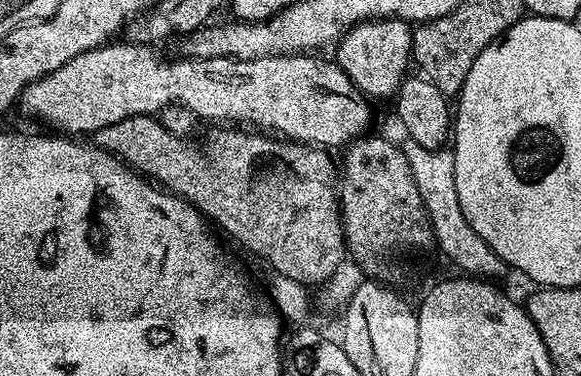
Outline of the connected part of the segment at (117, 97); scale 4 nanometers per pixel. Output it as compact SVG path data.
M116 40L106 46L99 46L90 52L82 52L78 56L74 56L74 60L70 60L67 64L62 64L62 68L57 68L55 72L50 72L46 76L42 76L38 80L34 80L34 84L30 84L20 94L18 103L19 109L24 109L32 118L37 118L40 122L45 122L45 127L53 128L58 132L65 132L70 136L95 136L102 128L106 128L110 124L118 124L118 120L126 120L135 114L159 115L170 104L184 106L190 112L196 115L197 119L208 122L216 122L212 124L243 124L248 128L255 128L260 132L275 132L279 137L293 142L307 142L311 145L321 148L333 148L332 146L343 147L345 144L355 142L357 138L365 133L364 130L368 126L368 121L372 118L372 110L369 99L364 97L364 93L354 85L350 80L350 76L346 76L346 72L342 72L342 68L336 65L335 61L328 62L324 56L313 56L311 53L303 54L283 54L282 56L266 56L258 60L237 60L236 58L186 58L177 57L177 62L168 63L160 54L155 54L153 47L148 44L137 44L127 40Z

